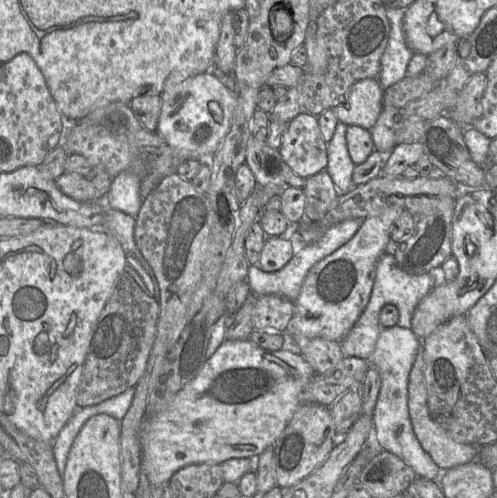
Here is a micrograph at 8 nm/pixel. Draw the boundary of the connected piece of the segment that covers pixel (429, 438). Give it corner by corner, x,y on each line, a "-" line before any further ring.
423,343
417,352
409,374
408,409
414,433
422,448
443,471
447,471
461,464
470,463
477,459
478,449
481,446
456,442
433,420
430,414
427,404
427,389
424,375

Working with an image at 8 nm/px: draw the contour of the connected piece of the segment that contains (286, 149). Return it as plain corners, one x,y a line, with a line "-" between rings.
303,112
289,121
278,150
292,171
303,178
326,170
327,142
323,139
316,115

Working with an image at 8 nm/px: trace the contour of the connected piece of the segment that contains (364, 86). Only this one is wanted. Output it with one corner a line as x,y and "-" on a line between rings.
362,79
348,89
343,101
332,110
340,122
370,130
382,111
383,93
377,79

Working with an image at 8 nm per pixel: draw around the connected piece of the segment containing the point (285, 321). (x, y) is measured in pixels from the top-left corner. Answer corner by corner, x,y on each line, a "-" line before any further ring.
269,294
257,298
253,313
254,329
286,332
294,315
295,301

